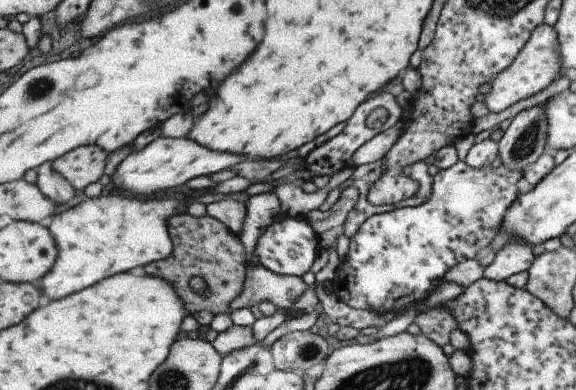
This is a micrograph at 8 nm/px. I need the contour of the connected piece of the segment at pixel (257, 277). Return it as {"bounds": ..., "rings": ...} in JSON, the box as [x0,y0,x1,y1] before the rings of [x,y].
{"bounds":[242,265,306,309],"rings":[[[261,265],[255,268],[246,267],[246,277],[242,286],[245,303],[242,307],[267,300],[277,309],[288,309],[291,303],[306,289],[299,276],[275,275],[263,269]]]}

